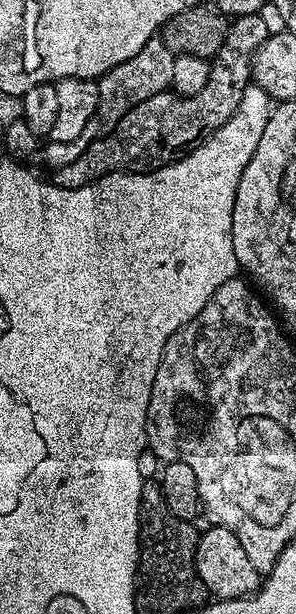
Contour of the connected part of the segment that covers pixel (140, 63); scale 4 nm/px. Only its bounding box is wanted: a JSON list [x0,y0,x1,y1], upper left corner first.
[38,36,176,171]

